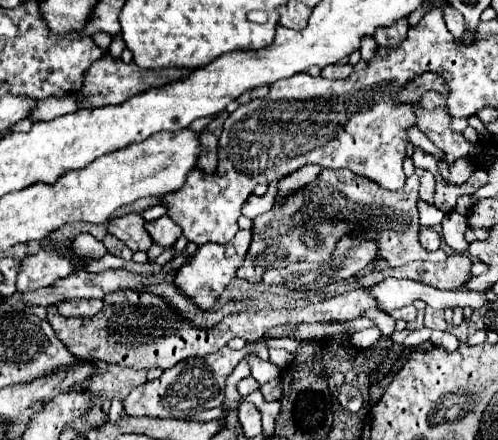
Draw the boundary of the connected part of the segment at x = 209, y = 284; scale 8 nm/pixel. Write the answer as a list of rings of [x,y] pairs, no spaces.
[[[239,229],[237,235],[229,243],[225,243],[225,245],[219,245],[219,243],[201,245],[197,249],[197,253],[183,265],[183,269],[179,269],[179,277],[175,279],[175,285],[183,293],[187,293],[189,297],[193,297],[193,301],[197,303],[197,307],[211,309],[215,305],[215,301],[221,297],[223,289],[235,277],[235,271],[243,265],[243,259],[247,255],[249,243],[251,243],[251,231]]]

